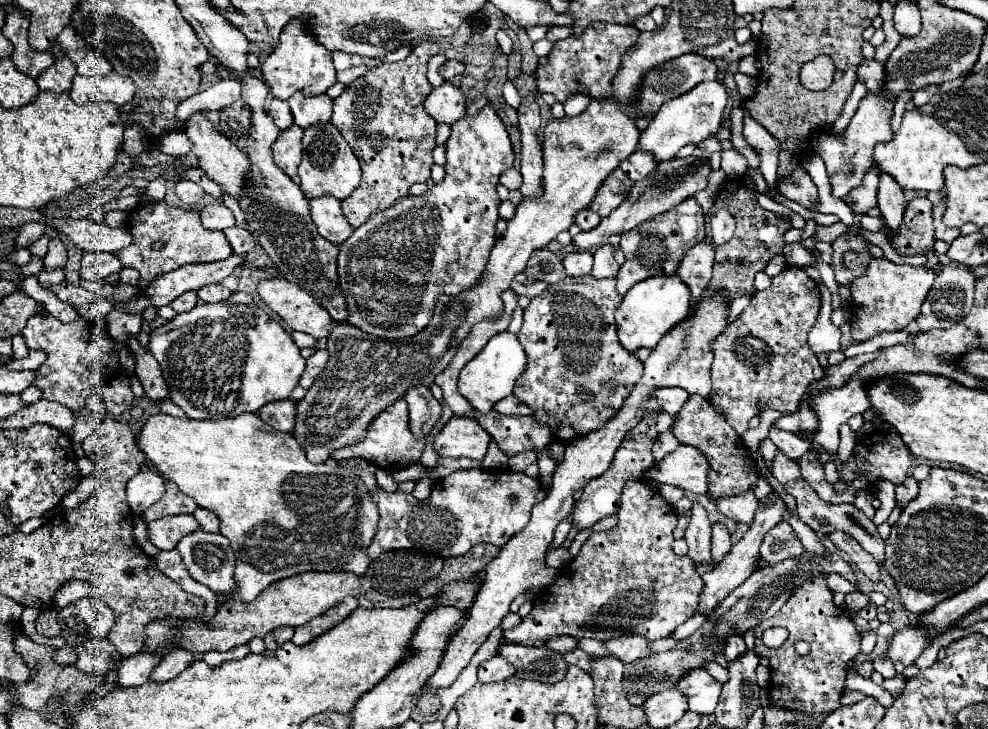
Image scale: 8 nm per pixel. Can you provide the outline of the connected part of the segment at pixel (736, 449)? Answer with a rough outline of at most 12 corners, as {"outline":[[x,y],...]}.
{"outline":[[702,396],[672,434],[710,460],[712,500],[752,488],[758,470],[742,438]]}

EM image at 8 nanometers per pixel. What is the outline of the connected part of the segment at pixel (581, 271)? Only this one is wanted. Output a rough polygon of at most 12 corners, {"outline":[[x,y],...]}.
{"outline":[[590,252],[564,256],[568,276],[584,276],[592,268]]}

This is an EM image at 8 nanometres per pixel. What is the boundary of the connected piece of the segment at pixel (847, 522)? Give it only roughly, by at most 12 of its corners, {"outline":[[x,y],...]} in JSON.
{"outline":[[804,480],[786,492],[814,532],[850,534],[882,564],[884,540],[854,504],[826,504]]}

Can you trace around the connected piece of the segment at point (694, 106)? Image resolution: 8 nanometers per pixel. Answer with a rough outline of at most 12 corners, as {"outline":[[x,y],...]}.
{"outline":[[702,82],[668,100],[638,148],[656,162],[722,124],[726,88]]}

